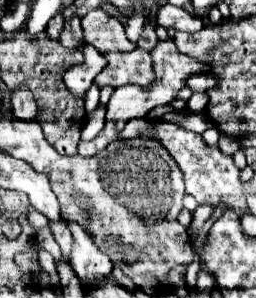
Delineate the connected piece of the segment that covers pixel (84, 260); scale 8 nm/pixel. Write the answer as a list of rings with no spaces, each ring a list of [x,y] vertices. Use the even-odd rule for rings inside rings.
[[[68,223],[70,233],[74,237],[72,253],[70,253],[70,265],[78,273],[82,281],[96,279],[96,277],[106,277],[112,273],[112,261],[108,255],[104,255],[92,241],[90,233],[82,229],[78,223]]]

